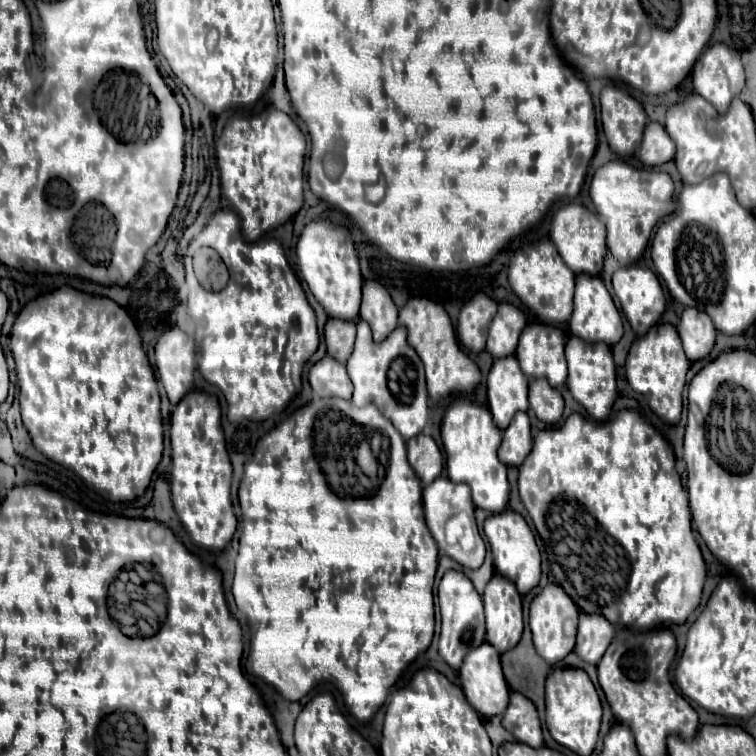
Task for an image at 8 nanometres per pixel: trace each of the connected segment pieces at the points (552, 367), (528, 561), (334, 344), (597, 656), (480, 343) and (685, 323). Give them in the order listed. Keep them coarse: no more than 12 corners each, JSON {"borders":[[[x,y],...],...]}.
{"borders":[[[530,323],[516,357],[528,377],[566,381],[566,335]],[[512,509],[484,521],[494,567],[520,595],[540,581],[540,551]],[[330,317],[324,327],[328,355],[346,363],[356,323]],[[582,611],[574,651],[596,665],[614,627],[604,615]],[[484,293],[464,303],[458,339],[480,353],[498,303]],[[686,307],[676,329],[690,361],[712,351],[716,329]]]}

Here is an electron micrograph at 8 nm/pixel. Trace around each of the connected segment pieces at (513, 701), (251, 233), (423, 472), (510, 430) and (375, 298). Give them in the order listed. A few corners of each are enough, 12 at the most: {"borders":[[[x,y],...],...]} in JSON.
{"borders":[[[518,691],[502,725],[530,747],[544,745],[536,705]],[[274,107],[216,141],[248,243],[302,207],[302,131]],[[430,435],[408,439],[408,463],[428,485],[442,473],[442,453]],[[518,411],[502,431],[498,457],[520,465],[530,453],[528,413]],[[364,281],[360,317],[374,341],[398,325],[398,307],[380,283]]]}

